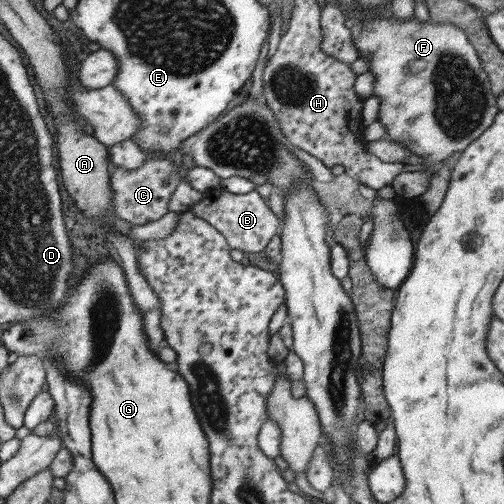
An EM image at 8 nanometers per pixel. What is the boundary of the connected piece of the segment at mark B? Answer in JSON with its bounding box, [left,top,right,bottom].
[188,191,282,253]

